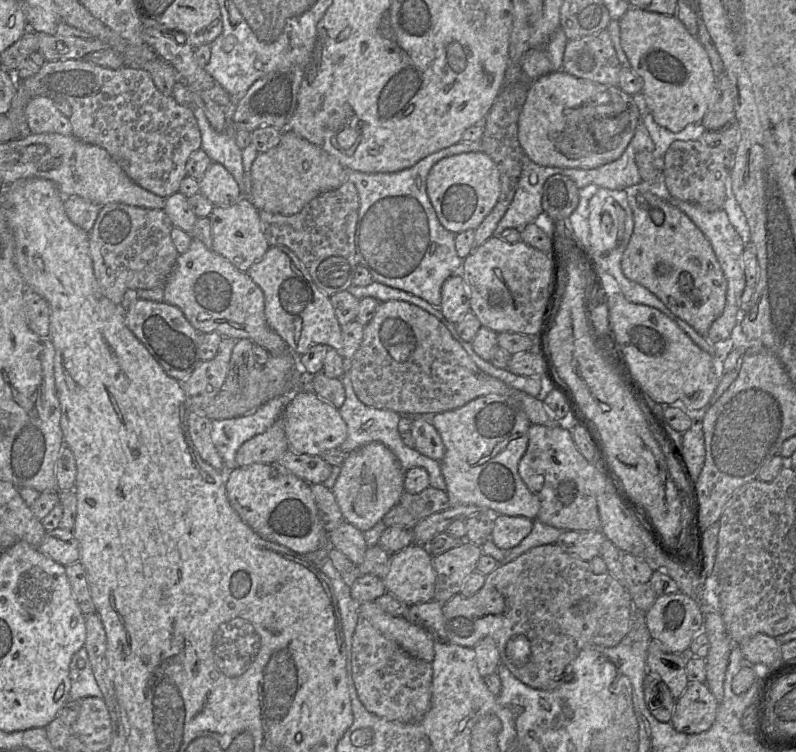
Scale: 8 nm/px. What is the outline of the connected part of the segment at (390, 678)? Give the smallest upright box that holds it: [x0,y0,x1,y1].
[352,618,433,723]

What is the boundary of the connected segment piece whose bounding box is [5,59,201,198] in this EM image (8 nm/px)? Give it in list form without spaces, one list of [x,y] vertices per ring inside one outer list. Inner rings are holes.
[[[85,59],[46,61],[37,74],[17,81],[16,85],[16,95],[5,115],[20,136],[31,134],[25,117],[25,109],[31,99],[39,96],[65,99],[72,109],[69,117],[72,135],[83,142],[104,148],[132,181],[160,197],[167,198],[179,192],[181,181],[187,176],[187,160],[192,152],[201,148],[201,135],[193,108],[181,106],[172,96],[162,94],[150,74],[141,67],[108,69]]]

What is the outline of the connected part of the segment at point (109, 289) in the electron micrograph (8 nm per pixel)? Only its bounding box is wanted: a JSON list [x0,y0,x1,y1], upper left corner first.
[89,203,179,304]

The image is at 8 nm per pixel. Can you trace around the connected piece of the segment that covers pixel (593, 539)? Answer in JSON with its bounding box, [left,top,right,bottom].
[555,530,606,561]

